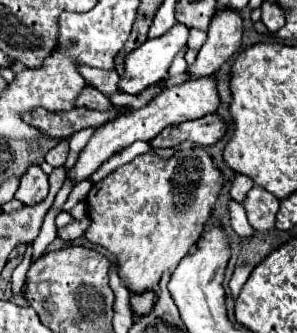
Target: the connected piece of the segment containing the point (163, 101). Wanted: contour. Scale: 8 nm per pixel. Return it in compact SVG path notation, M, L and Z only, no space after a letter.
M204 77L204 79L194 79L194 81L186 81L184 85L174 85L174 87L166 87L160 91L160 95L156 95L148 105L144 105L142 109L130 111L126 115L116 117L112 123L104 123L100 127L96 127L94 135L90 137L90 141L86 143L86 147L82 149L74 169L68 173L68 177L82 181L88 179L108 157L112 157L114 153L122 151L124 147L132 145L134 141L150 141L154 139L162 129L172 127L172 125L180 125L184 121L192 121L192 119L200 119L204 115L216 113L216 109L220 107L220 95L216 89L216 79L214 77Z

